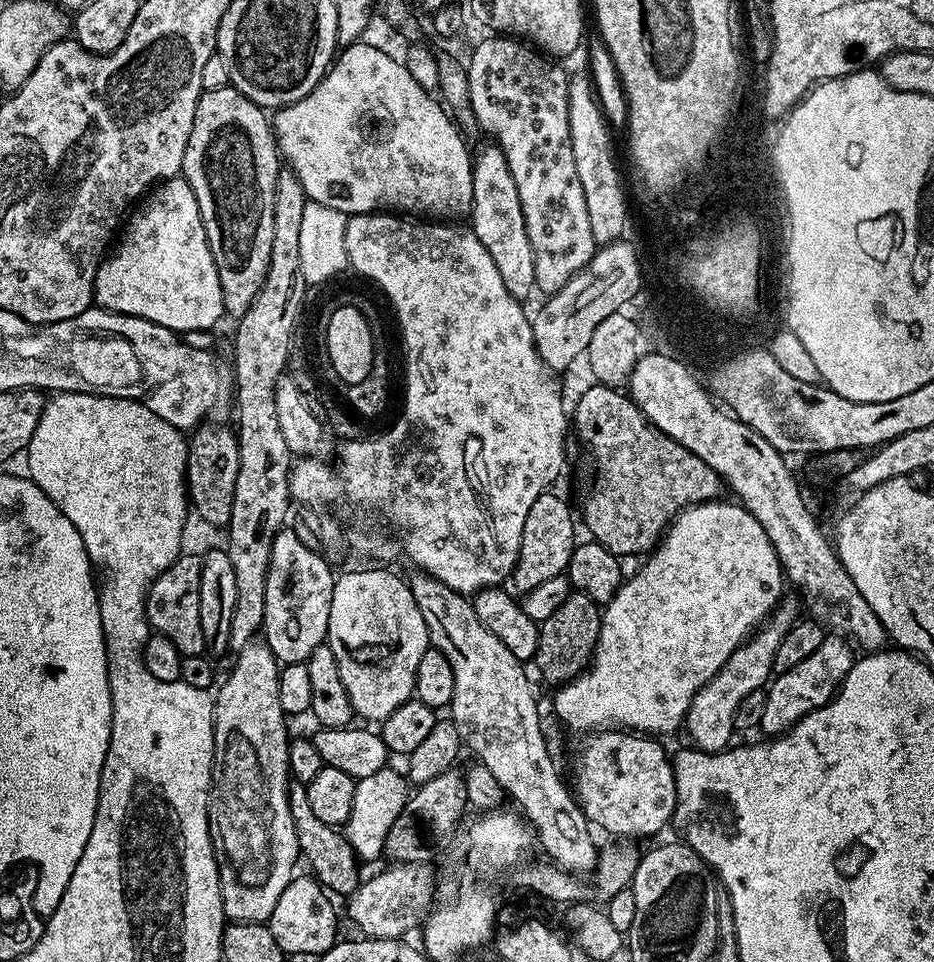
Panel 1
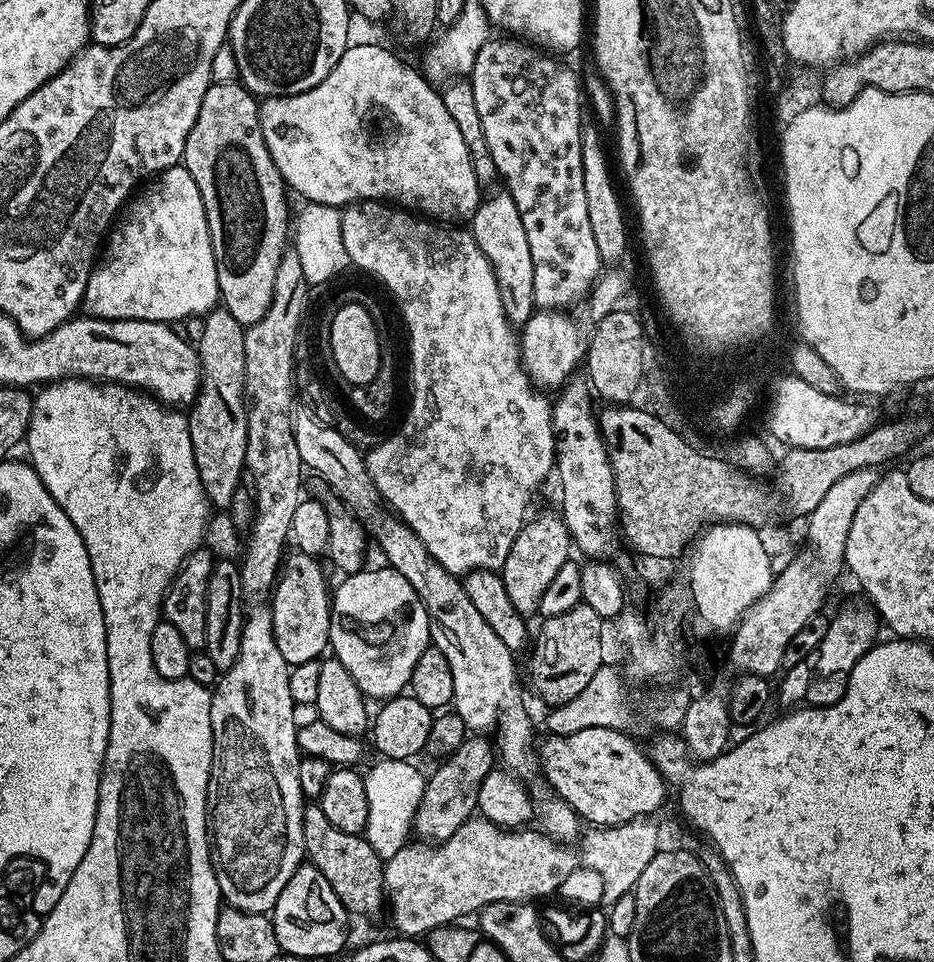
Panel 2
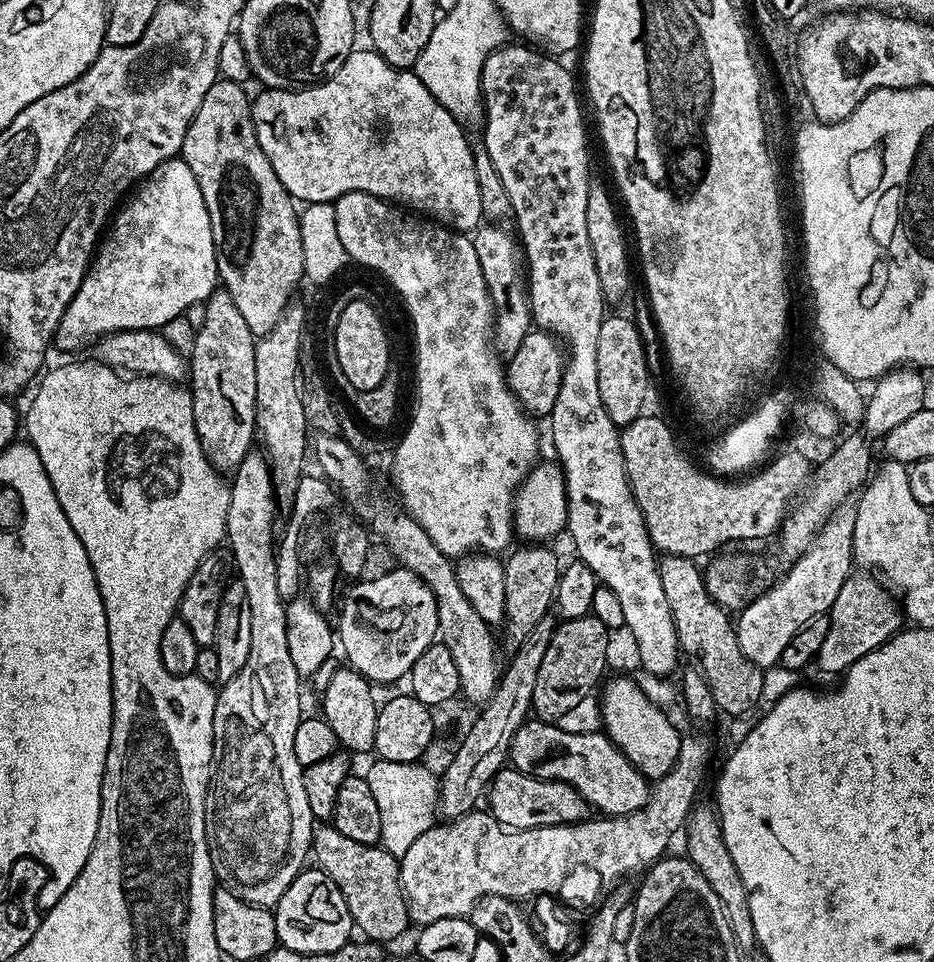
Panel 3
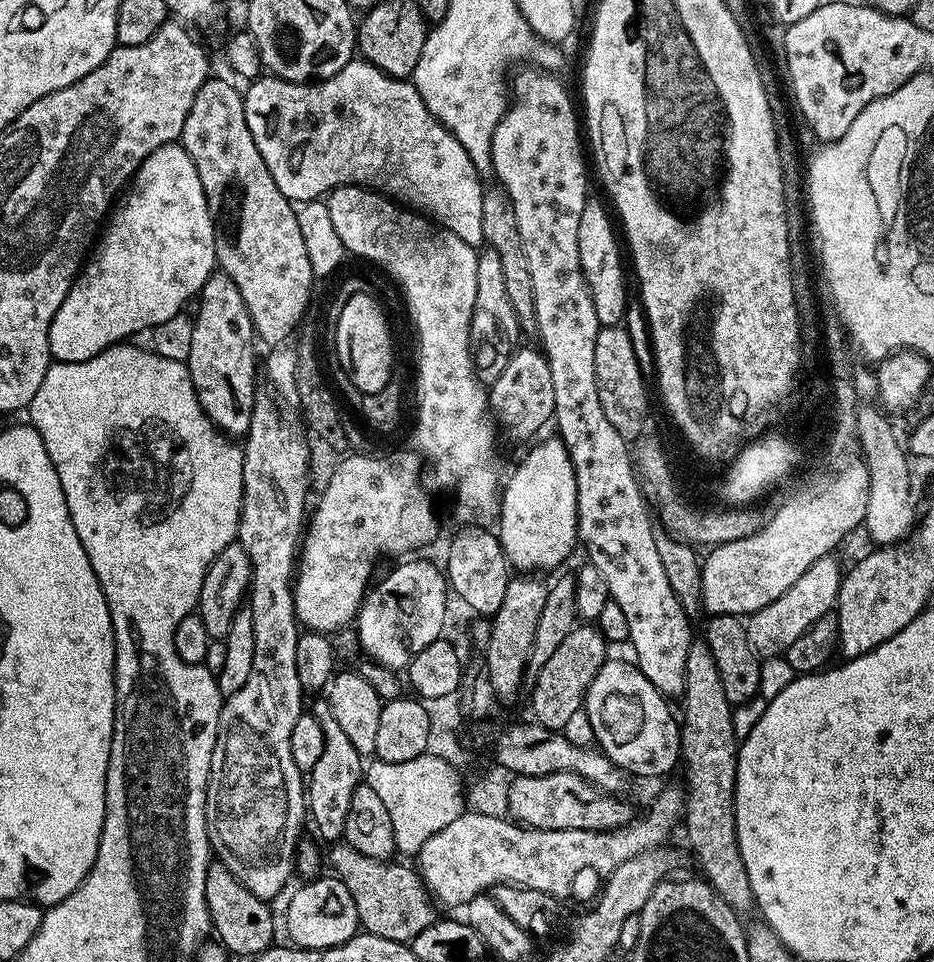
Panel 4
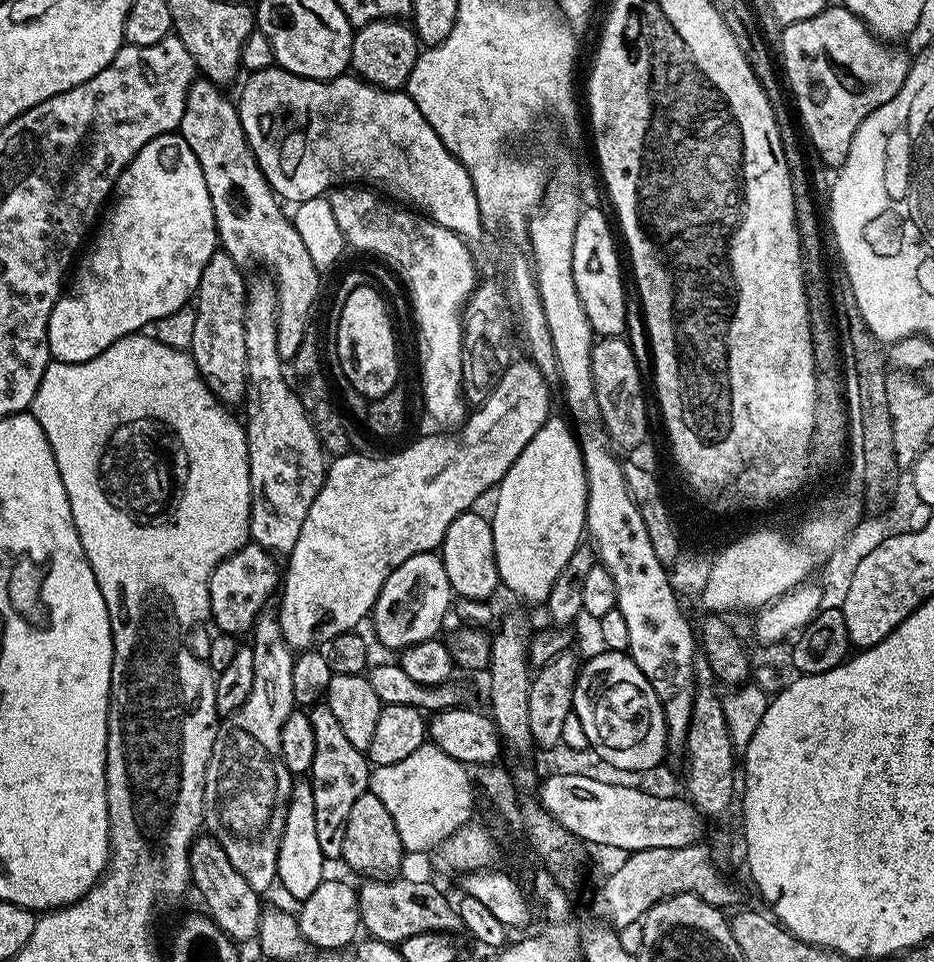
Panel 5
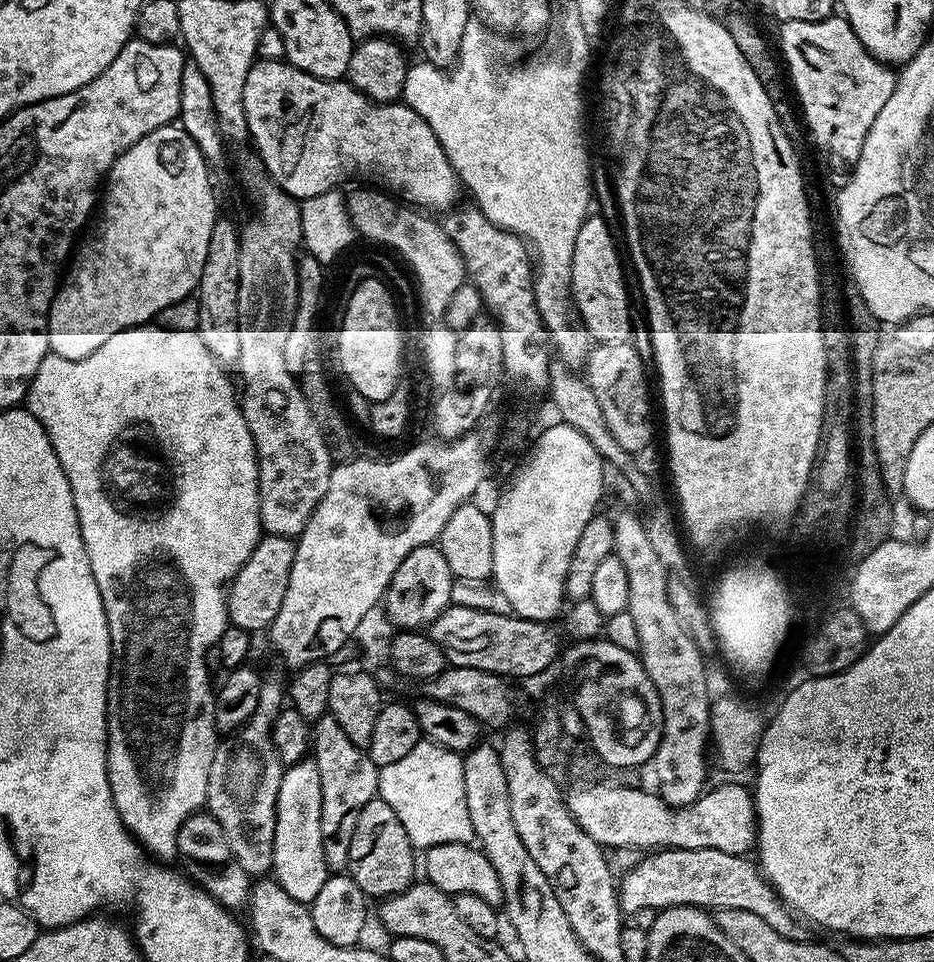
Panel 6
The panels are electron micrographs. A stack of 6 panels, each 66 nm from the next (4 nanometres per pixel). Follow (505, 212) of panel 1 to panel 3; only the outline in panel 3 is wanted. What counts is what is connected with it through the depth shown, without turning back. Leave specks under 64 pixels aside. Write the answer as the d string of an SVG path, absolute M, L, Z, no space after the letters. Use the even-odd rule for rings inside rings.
M485 223L471 233L474 254L478 254L478 266L482 266L482 278L486 282L488 297L492 303L490 343L497 353L513 356L522 346L522 338L533 327L532 305L528 303L526 272L522 267L519 243L514 242L495 223Z

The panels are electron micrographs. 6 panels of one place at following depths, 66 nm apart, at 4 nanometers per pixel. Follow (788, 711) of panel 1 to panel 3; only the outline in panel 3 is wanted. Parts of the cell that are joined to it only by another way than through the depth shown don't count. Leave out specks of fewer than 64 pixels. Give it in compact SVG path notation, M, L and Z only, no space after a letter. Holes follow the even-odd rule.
M850 575L842 583L842 588L834 600L828 616L826 639L823 640L822 650L818 650L815 659L815 663L820 664L824 672L847 672L850 665L858 662L858 658L870 654L870 650L882 646L891 636L901 631L901 605L875 575L864 575L868 576Z

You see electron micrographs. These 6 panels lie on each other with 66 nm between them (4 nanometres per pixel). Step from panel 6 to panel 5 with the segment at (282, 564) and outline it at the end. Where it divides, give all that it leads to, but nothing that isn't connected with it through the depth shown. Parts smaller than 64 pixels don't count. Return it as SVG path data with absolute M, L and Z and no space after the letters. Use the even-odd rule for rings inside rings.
M255 542L243 544L232 556L227 556L208 579L210 620L216 623L221 633L241 634L253 627L260 619L268 599L277 595L282 584L282 572L276 569L277 557Z

